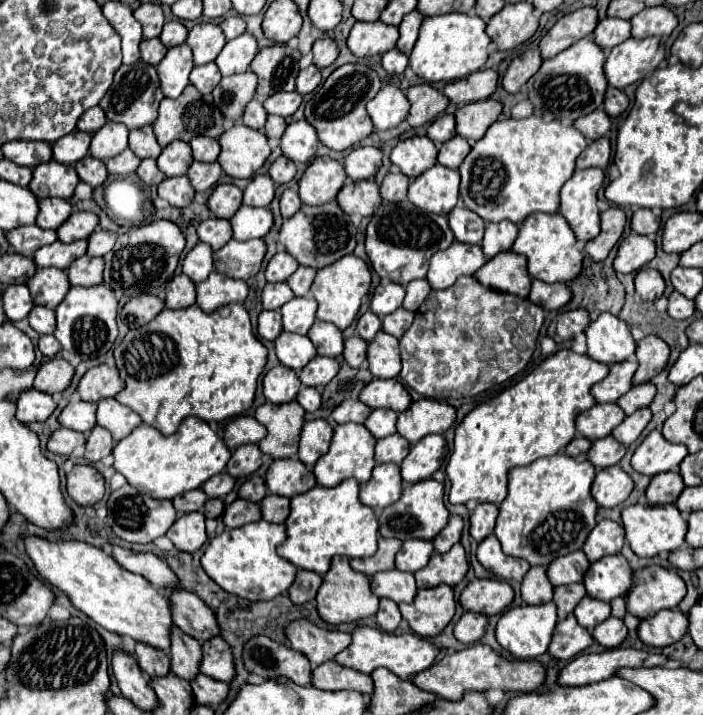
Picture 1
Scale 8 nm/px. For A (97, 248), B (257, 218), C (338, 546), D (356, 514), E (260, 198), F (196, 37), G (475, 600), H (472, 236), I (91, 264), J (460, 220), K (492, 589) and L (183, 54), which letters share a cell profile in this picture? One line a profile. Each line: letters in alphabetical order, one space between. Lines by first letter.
A
B
C D
E
F
G K
H J
I
L

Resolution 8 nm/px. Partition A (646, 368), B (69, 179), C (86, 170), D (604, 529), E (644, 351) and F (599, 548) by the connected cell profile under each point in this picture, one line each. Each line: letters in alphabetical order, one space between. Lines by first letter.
A E
B
C
D F

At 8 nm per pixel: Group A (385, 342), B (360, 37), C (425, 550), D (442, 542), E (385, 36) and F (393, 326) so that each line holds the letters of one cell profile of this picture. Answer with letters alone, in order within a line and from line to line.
A
B E
C
D
F

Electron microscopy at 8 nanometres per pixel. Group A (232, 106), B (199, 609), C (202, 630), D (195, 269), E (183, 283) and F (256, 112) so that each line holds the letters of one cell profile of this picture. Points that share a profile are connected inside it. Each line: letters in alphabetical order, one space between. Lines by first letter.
A
B C
D
E
F

